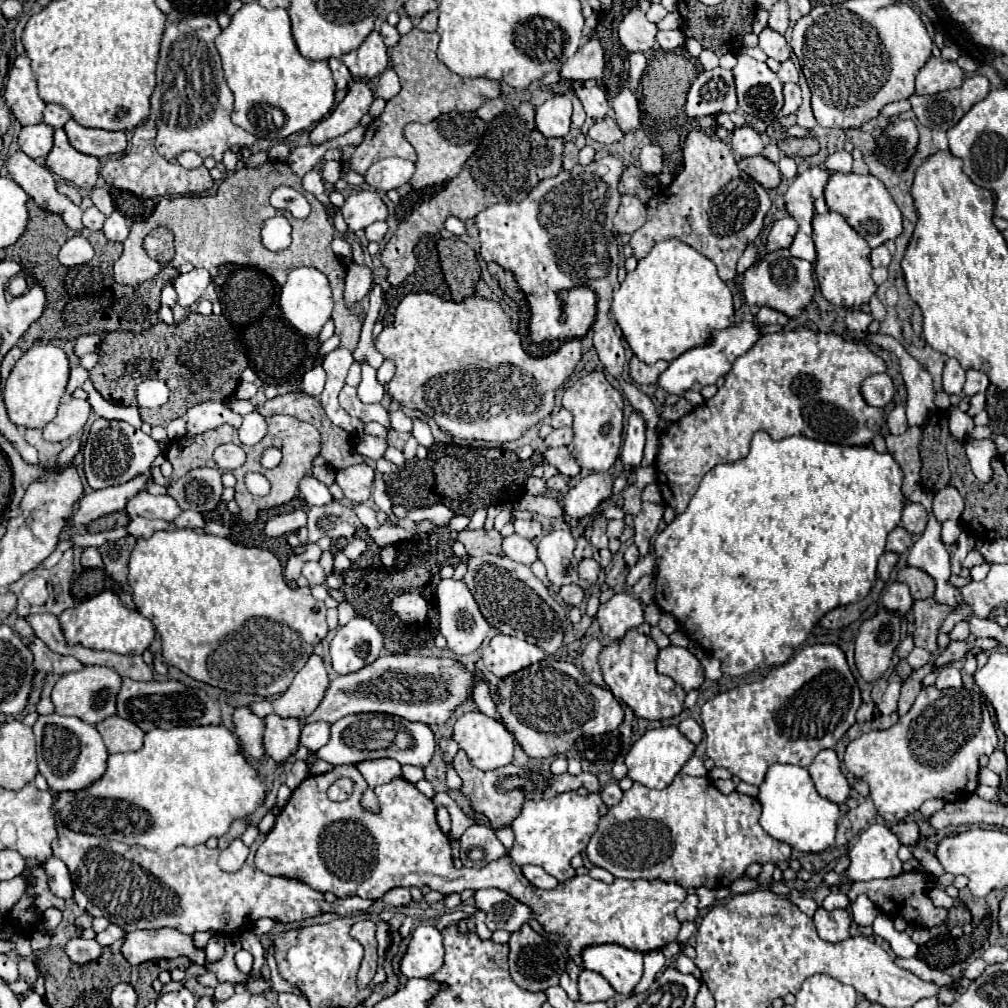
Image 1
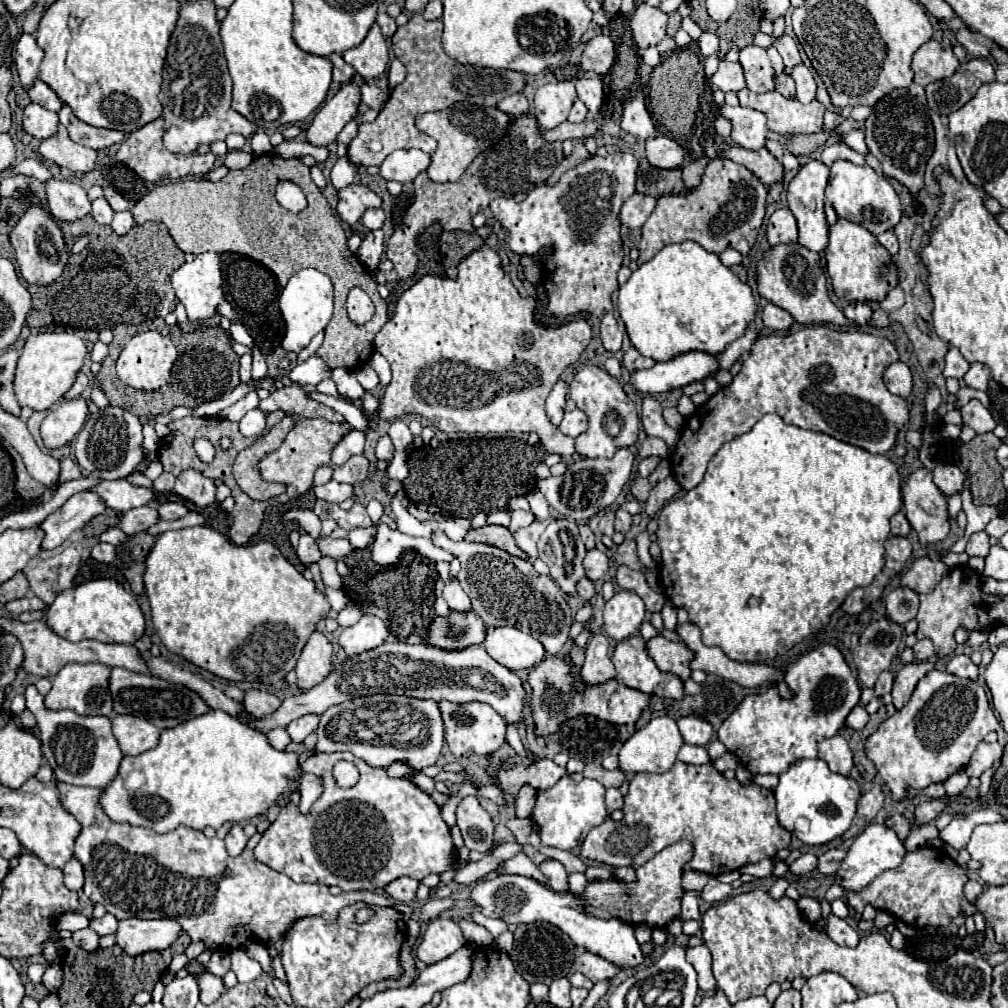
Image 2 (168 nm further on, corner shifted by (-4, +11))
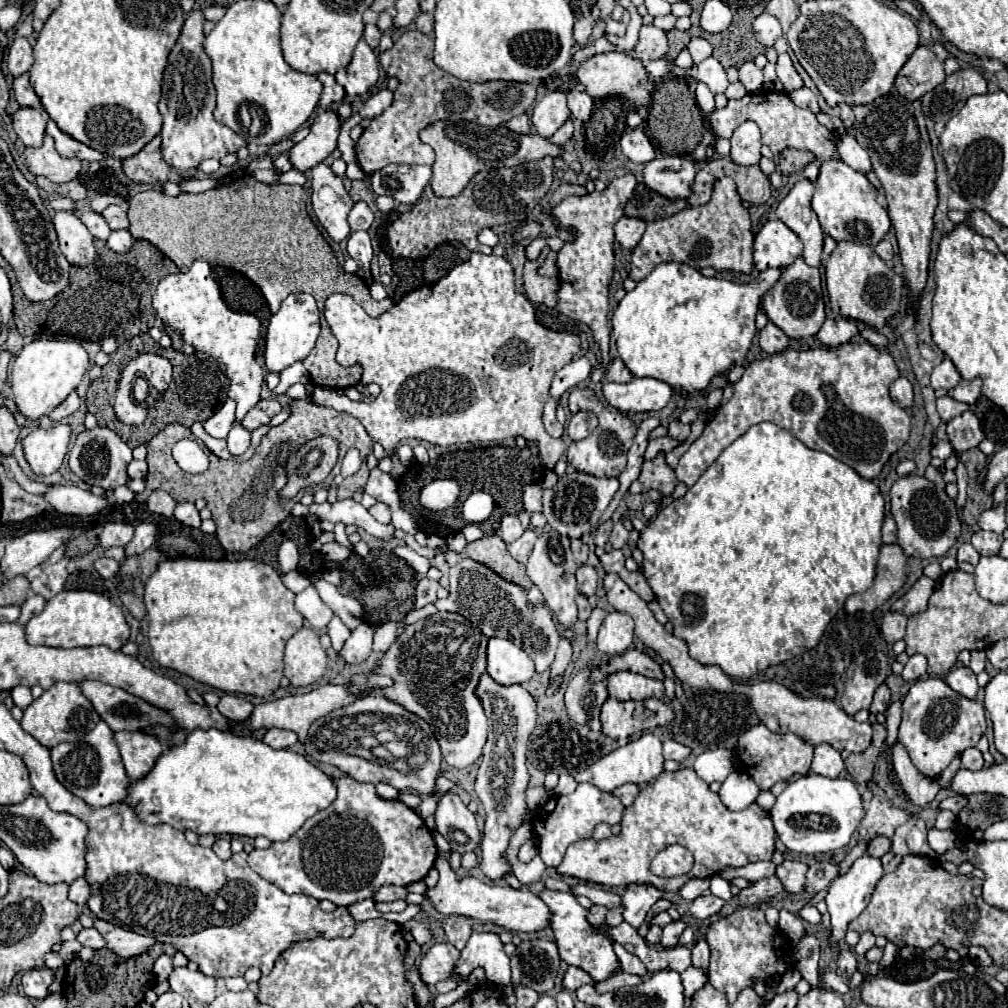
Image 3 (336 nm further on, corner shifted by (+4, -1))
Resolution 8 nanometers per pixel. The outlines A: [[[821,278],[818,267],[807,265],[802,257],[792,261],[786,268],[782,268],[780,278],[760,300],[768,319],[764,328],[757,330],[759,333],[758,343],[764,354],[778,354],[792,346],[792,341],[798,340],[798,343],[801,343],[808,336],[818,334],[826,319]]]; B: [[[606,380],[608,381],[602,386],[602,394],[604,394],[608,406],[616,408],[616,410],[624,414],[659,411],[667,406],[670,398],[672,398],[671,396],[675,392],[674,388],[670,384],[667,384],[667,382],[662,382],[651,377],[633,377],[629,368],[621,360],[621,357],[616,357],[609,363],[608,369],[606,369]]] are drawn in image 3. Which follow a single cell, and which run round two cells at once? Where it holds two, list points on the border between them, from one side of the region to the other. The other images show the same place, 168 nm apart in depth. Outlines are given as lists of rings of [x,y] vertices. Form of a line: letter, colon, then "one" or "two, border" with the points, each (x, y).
A: two, border (768, 321), (772, 321), (792, 340)
B: two, border (634, 377), (625, 382), (607, 381)

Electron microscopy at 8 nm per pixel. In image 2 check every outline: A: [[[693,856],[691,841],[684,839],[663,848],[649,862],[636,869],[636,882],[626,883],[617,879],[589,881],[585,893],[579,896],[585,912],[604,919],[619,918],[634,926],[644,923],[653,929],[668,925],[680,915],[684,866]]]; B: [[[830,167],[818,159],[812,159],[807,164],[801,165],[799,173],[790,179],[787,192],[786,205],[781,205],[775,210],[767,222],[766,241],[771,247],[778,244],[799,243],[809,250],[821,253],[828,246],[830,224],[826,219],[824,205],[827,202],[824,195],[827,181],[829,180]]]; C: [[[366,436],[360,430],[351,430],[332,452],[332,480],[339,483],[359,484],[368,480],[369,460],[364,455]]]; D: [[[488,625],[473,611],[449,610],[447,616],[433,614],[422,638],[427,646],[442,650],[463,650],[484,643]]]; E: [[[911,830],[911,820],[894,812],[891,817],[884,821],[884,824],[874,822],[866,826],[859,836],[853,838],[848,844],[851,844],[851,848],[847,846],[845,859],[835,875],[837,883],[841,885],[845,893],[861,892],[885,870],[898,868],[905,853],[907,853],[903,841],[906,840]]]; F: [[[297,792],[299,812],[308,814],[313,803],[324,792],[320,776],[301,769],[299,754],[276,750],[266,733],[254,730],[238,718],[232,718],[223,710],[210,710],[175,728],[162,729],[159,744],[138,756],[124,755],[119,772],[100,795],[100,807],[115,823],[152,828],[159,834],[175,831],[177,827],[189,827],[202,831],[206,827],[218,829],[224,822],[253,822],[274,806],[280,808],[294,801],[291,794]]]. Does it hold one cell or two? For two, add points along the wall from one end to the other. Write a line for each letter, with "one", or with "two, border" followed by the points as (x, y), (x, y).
A: one
B: two, border (787, 205), (796, 219), (798, 242)
C: two, border (363, 454), (355, 454), (342, 465), (334, 467)
D: one
E: two, border (883, 825), (886, 825), (902, 841)
F: one

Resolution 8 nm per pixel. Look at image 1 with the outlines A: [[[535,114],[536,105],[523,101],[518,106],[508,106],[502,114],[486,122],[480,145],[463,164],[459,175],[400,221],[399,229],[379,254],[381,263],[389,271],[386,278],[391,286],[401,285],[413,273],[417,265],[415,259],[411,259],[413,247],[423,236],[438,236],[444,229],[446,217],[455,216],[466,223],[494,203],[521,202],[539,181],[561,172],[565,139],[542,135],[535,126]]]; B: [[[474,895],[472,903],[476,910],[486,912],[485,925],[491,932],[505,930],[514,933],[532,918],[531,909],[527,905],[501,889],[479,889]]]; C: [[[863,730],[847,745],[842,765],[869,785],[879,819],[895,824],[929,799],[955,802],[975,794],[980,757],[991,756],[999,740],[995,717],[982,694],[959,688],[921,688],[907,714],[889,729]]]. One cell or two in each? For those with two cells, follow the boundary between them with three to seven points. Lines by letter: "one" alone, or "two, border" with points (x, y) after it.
A: one
B: one
C: one

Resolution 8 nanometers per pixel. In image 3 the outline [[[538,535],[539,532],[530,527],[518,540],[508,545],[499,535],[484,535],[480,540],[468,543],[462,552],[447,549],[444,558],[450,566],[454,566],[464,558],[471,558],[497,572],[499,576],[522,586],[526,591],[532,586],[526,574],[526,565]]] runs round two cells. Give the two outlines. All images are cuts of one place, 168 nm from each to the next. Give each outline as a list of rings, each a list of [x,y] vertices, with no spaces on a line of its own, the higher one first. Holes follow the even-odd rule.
[[[532,527],[526,529],[518,540],[507,545],[511,557],[517,562],[527,565],[530,552],[532,552],[532,548],[538,540],[538,535],[539,532],[532,529]]]
[[[499,535],[486,536],[475,542],[468,543],[462,552],[453,552],[447,549],[444,558],[450,566],[459,563],[464,558],[471,558],[499,576],[522,586],[528,590],[532,586],[529,576],[526,574],[526,565],[517,562]]]

